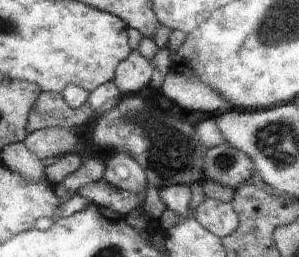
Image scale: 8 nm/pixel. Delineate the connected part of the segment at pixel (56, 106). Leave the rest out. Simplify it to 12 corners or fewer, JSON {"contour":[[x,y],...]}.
{"contour":[[40,92],[26,131],[77,128],[95,111],[70,108],[62,95]]}

